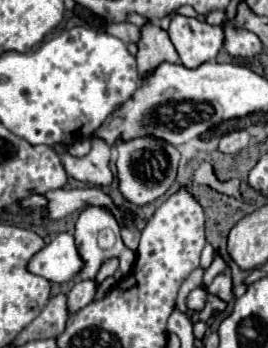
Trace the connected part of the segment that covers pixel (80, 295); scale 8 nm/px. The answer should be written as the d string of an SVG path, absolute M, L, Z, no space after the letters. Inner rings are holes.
M76 281L72 291L68 293L68 313L74 315L82 307L86 307L96 293L96 283L94 281Z

